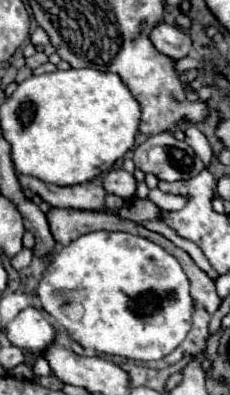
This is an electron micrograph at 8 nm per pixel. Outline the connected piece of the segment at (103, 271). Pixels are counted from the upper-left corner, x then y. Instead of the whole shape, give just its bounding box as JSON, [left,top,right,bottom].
[36,232,194,362]

